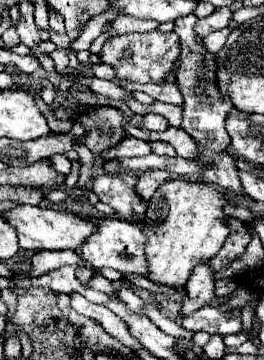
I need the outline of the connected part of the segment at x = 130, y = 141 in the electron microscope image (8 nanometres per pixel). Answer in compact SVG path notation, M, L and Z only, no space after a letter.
M125 136L123 142L119 142L117 146L109 148L109 150L105 150L103 158L105 160L115 160L115 158L123 158L123 156L145 156L149 152L151 152L151 146L145 140Z

